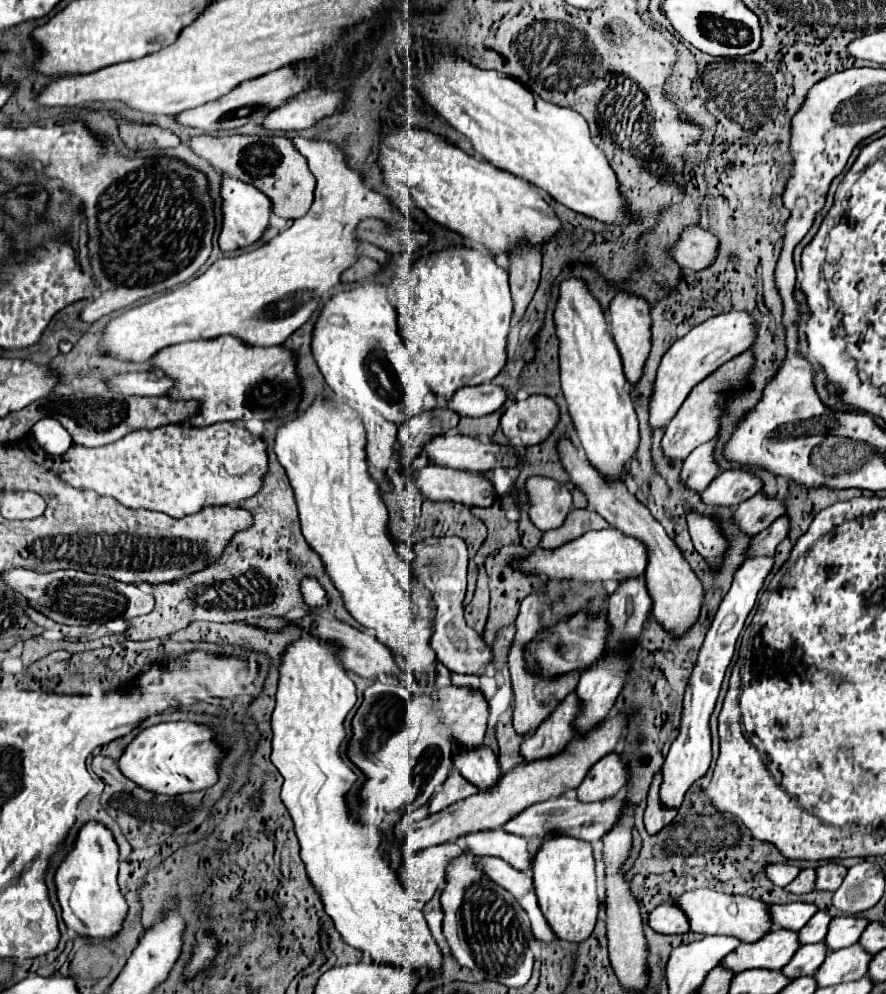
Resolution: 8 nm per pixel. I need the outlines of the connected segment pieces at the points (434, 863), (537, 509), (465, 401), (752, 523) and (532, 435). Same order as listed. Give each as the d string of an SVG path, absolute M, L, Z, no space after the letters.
M456 843L448 845L432 845L430 849L420 851L416 857L408 859L398 871L400 883L408 891L418 891L418 899L422 903L430 901L438 887L446 883L446 867L454 857L460 857L464 851Z
M528 477L524 493L528 497L528 515L540 531L560 527L572 507L572 495L566 485L550 477Z
M482 383L474 387L462 387L446 407L456 411L458 415L466 417L482 417L496 411L506 401L506 391L494 383Z
M756 493L754 497L750 497L748 501L744 501L736 507L732 521L746 535L754 535L754 533L760 533L766 527L770 527L770 523L774 519L778 519L782 513L784 513L784 505Z
M530 395L524 401L510 403L500 417L500 429L508 439L520 441L528 447L542 443L554 429L558 417L558 405L550 397Z

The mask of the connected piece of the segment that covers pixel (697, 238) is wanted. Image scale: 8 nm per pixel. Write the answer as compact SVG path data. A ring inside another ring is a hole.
M686 227L682 231L682 237L668 249L670 257L676 259L680 267L688 267L694 271L708 267L714 261L716 251L718 239L700 227Z

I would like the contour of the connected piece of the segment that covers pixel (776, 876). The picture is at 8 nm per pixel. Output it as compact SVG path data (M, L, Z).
M770 863L764 869L766 877L778 887L786 887L798 875L798 871L800 871L800 867L796 867L796 865L780 865L780 863Z

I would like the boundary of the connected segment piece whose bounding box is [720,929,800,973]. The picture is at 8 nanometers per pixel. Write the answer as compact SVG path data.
M776 929L766 933L762 941L754 941L754 945L740 943L734 953L728 953L720 965L730 969L730 973L740 973L746 969L782 969L786 961L798 949L798 933L788 929Z

